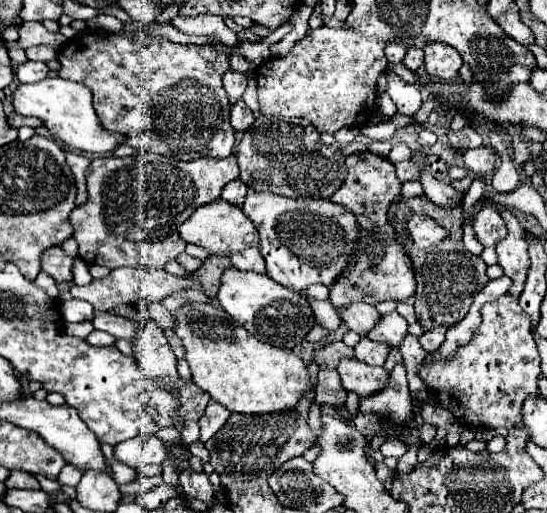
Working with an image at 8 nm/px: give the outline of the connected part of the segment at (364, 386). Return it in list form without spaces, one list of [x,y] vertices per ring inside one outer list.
[[[343,359],[337,367],[341,375],[341,383],[347,391],[357,393],[361,399],[371,397],[371,393],[379,393],[383,385],[387,385],[389,371],[383,367],[369,367],[357,359]]]

